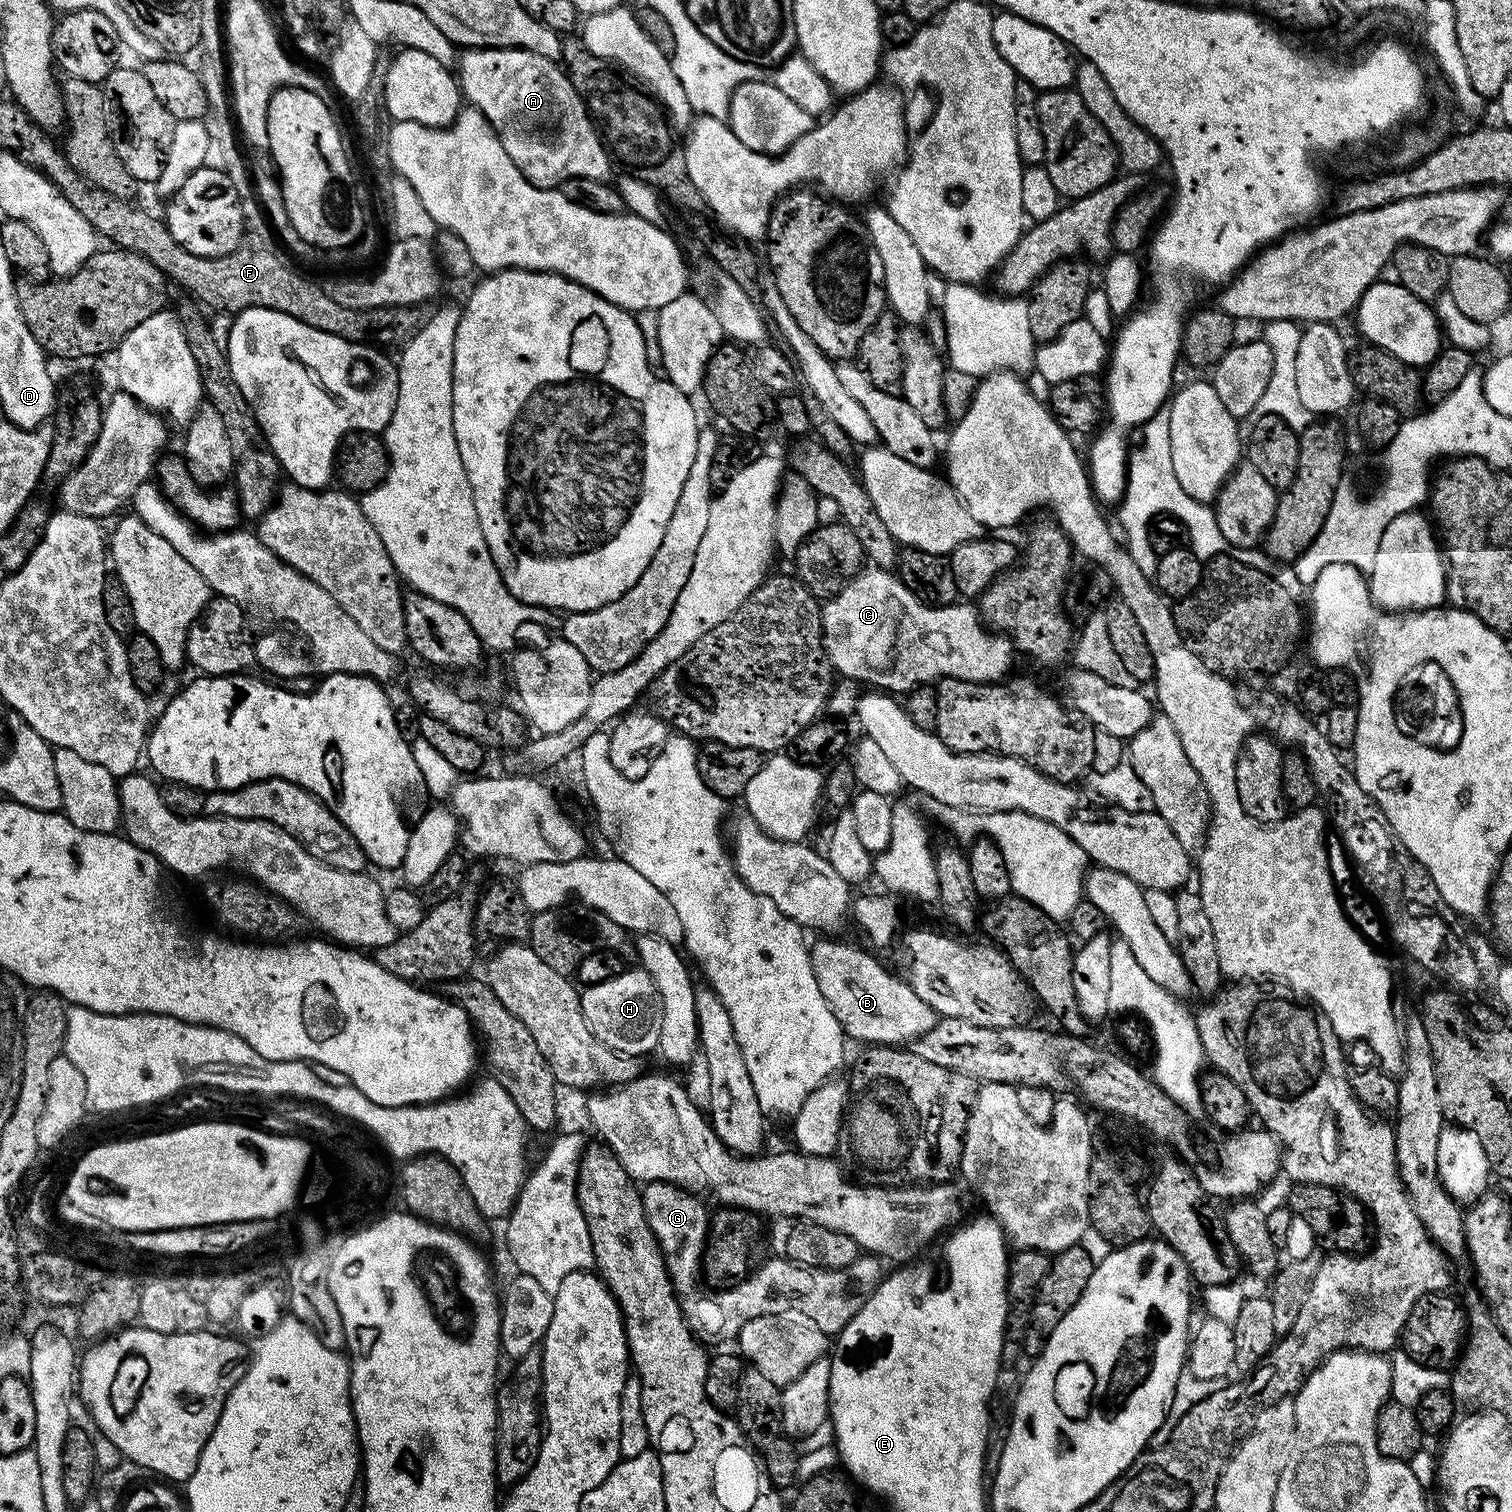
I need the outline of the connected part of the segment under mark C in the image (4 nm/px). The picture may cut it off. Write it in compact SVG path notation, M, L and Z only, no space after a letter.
M865 567L821 607L826 658L841 677L855 678L888 694L907 694L918 684L945 678L999 682L1009 675L1013 642L985 627L980 612L968 604L957 602L944 608L921 604L899 575Z

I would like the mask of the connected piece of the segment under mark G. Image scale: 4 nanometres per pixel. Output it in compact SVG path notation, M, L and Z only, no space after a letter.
M654 1181L652 1183L645 1183L642 1188L642 1195L644 1197L644 1213L646 1214L646 1222L650 1226L650 1230L656 1235L656 1241L660 1243L660 1250L664 1253L664 1262L668 1266L668 1276L672 1280L672 1289L674 1294L678 1298L680 1303L680 1309L684 1315L684 1320L690 1326L690 1330L696 1335L697 1340L703 1342L705 1345L711 1346L711 1344L720 1344L716 1346L724 1346L727 1340L735 1341L739 1337L742 1326L746 1326L746 1322L750 1322L754 1318L759 1316L782 1316L785 1314L791 1314L794 1316L805 1316L808 1320L813 1320L818 1326L818 1330L822 1330L829 1336L829 1338L835 1337L840 1331L847 1326L850 1322L850 1318L854 1318L854 1314L858 1314L858 1310L862 1310L862 1306L870 1298L870 1294L876 1292L876 1287L880 1285L881 1280L886 1275L886 1268L883 1263L875 1255L860 1254L857 1255L854 1262L850 1262L850 1266L845 1268L808 1268L805 1264L798 1264L795 1260L787 1258L781 1258L781 1260L768 1260L760 1269L757 1267L745 1280L740 1280L733 1288L722 1288L719 1290L713 1290L704 1283L702 1279L702 1261L704 1258L704 1245L708 1242L708 1222L710 1219L710 1208L707 1208L703 1204L701 1197L695 1192L688 1192L684 1188L680 1188L678 1185L667 1184L666 1181Z

